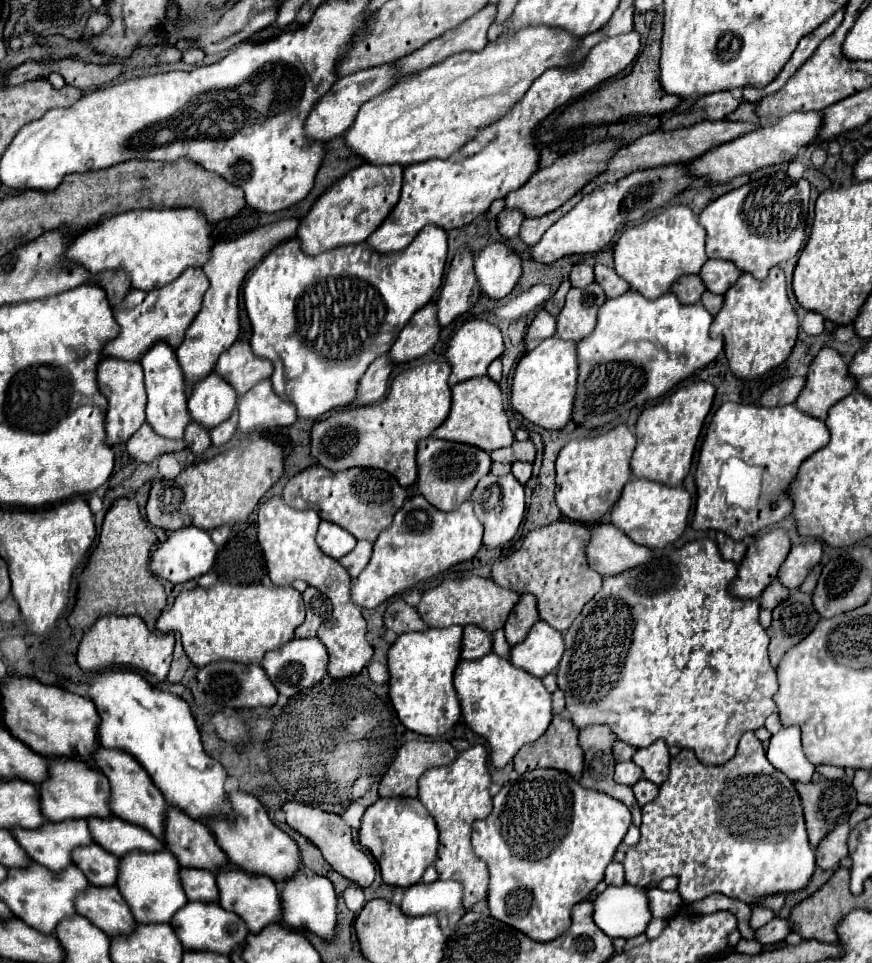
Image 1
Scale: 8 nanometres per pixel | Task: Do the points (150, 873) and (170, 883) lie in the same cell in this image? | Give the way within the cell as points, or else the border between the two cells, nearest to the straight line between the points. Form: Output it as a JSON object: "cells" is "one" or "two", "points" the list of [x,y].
{"cells":"one","points":[[153,883]]}

